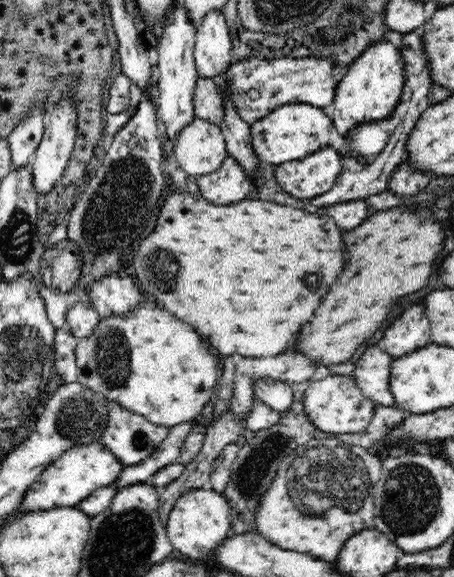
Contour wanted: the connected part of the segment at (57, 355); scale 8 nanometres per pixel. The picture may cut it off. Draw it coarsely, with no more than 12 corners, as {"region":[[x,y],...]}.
{"region":[[67,328],[55,330],[54,367],[67,384],[78,381],[75,346]]}

